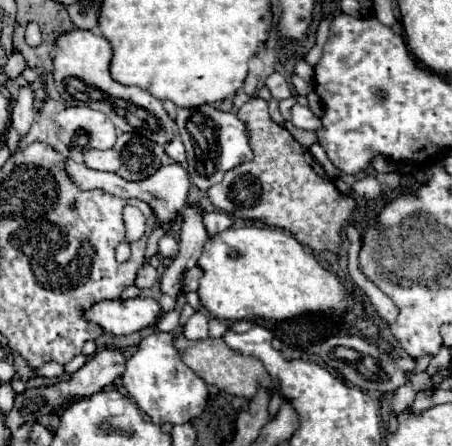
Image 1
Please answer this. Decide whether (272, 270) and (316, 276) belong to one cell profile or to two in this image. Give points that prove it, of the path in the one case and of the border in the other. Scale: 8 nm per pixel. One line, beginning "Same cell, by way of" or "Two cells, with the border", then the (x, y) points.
Same cell, by way of (293, 282)

